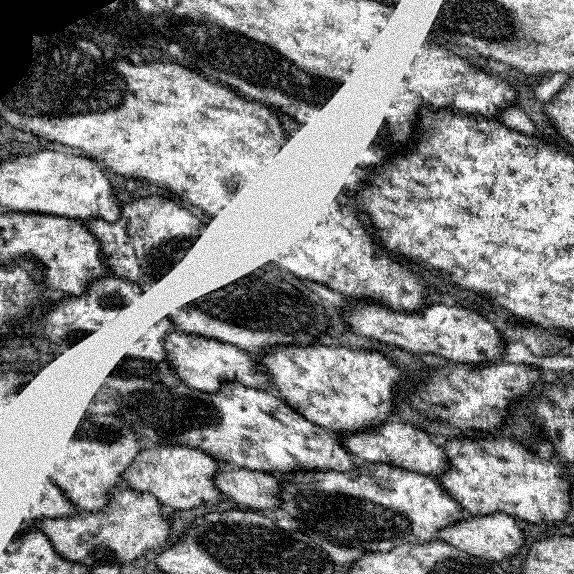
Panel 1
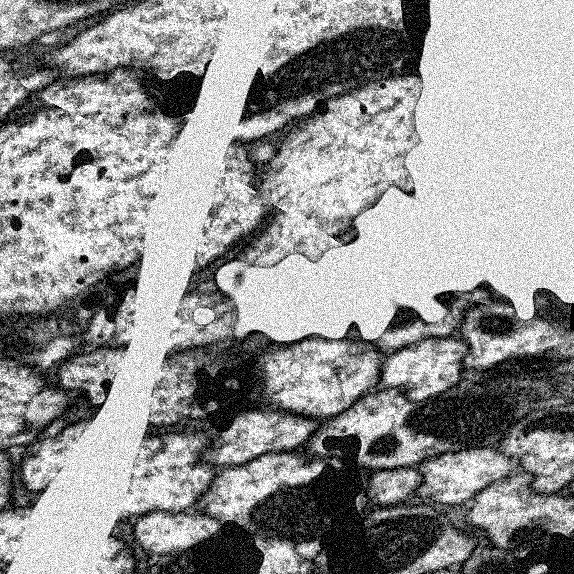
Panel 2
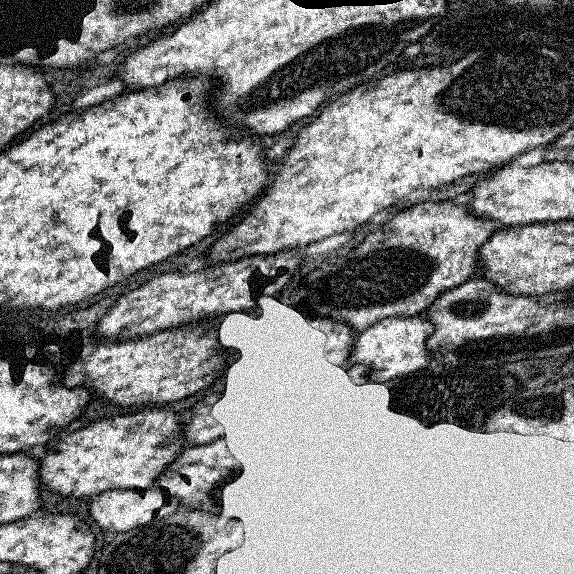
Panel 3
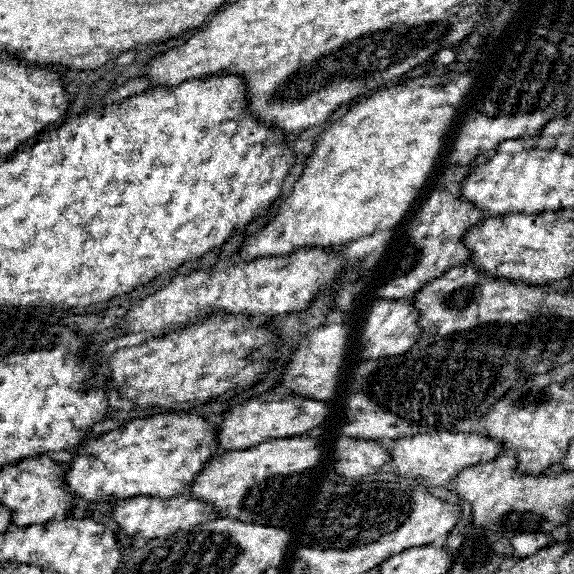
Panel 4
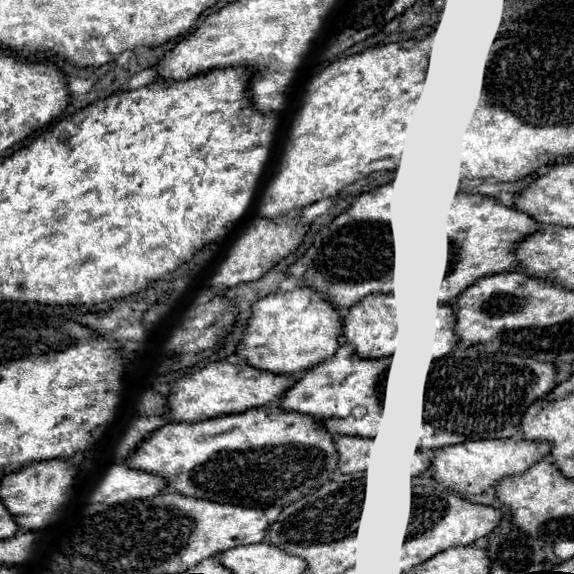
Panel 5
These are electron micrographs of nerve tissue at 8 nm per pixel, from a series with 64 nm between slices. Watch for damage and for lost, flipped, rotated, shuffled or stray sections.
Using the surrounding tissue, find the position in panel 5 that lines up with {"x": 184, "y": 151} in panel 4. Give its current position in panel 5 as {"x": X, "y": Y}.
{"x": 167, "y": 147}

